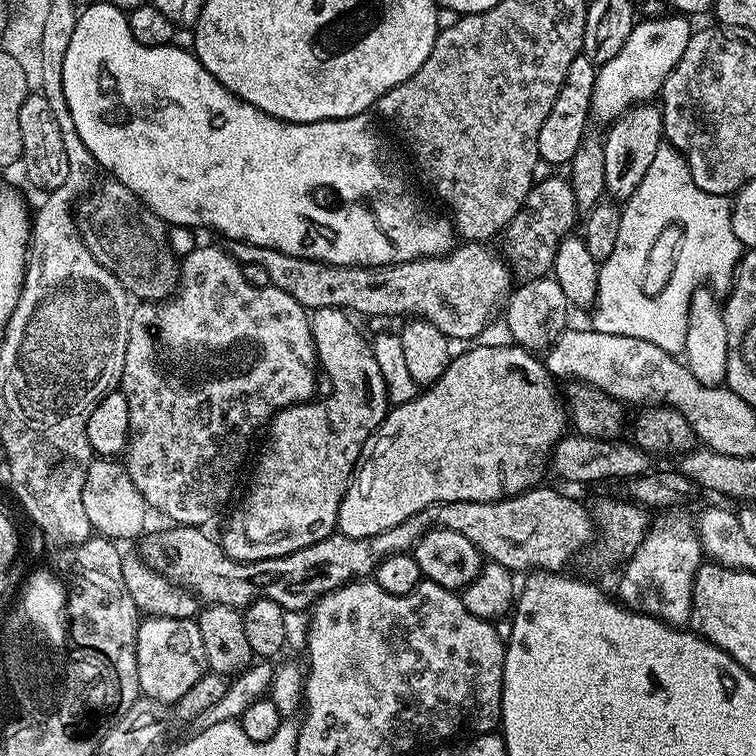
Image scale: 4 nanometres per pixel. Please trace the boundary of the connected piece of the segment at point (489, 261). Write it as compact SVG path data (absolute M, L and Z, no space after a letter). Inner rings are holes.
M464 242L453 247L445 256L428 256L419 260L388 264L384 268L355 268L354 266L337 266L323 264L317 260L297 260L295 256L284 256L282 262L274 268L274 284L284 289L299 302L305 310L320 307L336 307L357 312L360 316L404 316L403 318L419 318L438 326L449 341L475 341L480 331L492 320L496 307L509 295L514 284L512 270L508 261L499 251L496 252L484 242Z

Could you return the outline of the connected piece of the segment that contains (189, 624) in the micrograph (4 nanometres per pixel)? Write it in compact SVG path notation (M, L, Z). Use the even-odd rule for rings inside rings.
M183 616L141 619L136 631L136 661L141 693L160 704L175 705L194 682L206 675L208 664L197 621Z

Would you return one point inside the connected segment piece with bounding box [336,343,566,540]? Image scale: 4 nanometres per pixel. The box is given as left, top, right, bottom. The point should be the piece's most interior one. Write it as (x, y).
(484, 430)

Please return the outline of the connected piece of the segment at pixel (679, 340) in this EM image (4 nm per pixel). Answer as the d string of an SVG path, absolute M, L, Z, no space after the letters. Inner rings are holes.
M662 146L654 154L654 162L650 162L650 170L646 170L646 178L638 182L638 190L623 205L618 226L618 238L614 242L614 250L599 265L598 280L596 282L596 302L592 316L591 327L602 334L618 334L650 342L662 350L673 354L684 351L686 340L686 322L688 321L688 307L692 301L692 293L700 285L700 276L712 276L713 293L724 294L732 286L732 278L736 266L740 262L742 247L736 240L730 228L731 205L729 197L715 196L697 188L684 162L684 157L671 146ZM677 227L680 230L680 249L674 262L674 272L670 280L657 296L647 296L642 287L642 265L645 256L636 256L640 248L640 240L648 240L654 246L654 238L664 228Z

